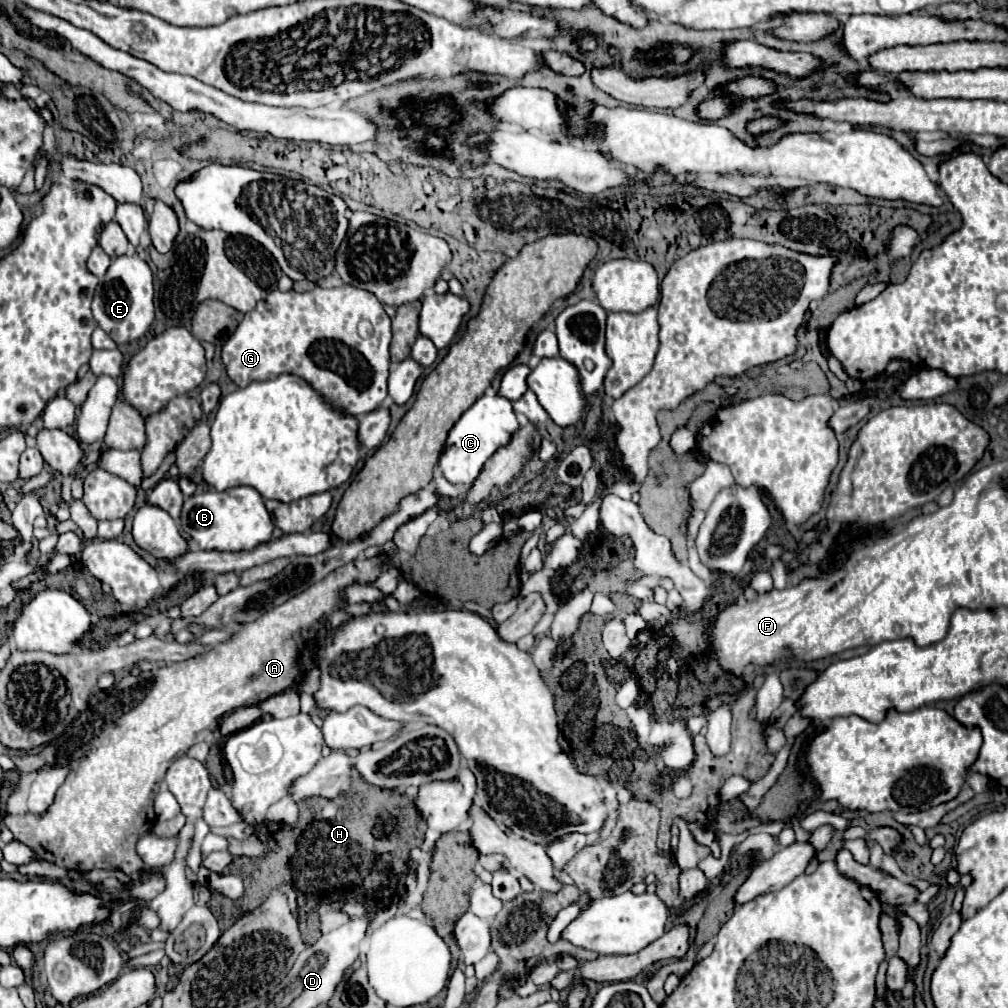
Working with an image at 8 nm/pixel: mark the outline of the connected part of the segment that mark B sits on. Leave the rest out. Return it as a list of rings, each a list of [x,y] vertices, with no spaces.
[[[231,487],[225,491],[195,493],[185,499],[179,525],[195,539],[199,549],[217,551],[253,551],[271,541],[273,519],[261,493],[253,487]]]

